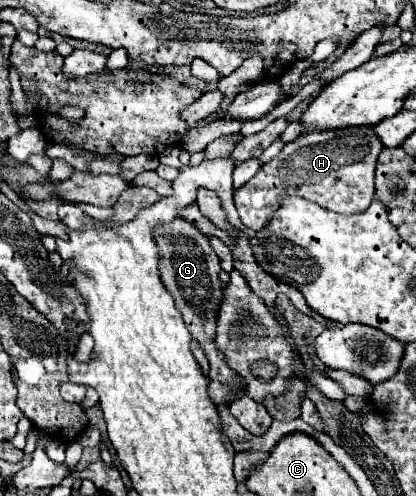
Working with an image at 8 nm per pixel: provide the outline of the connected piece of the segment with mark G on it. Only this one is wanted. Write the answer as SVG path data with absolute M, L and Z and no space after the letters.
M175 218L167 226L159 226L159 250L163 254L161 274L163 284L167 286L169 294L175 298L177 310L183 314L185 326L191 332L193 340L203 348L209 360L209 380L219 380L222 384L237 384L239 377L233 372L225 360L225 354L215 344L215 330L217 330L217 316L223 298L223 284L219 280L219 258L209 246L209 238L203 236L193 224L185 222L183 218Z

